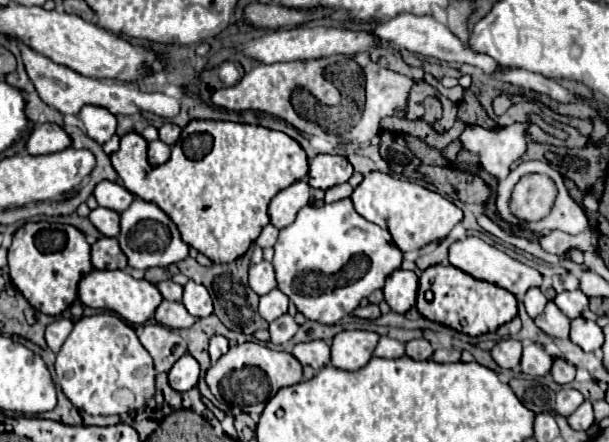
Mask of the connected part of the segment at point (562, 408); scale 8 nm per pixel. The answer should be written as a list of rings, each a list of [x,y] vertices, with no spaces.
[[[561,389],[557,393],[557,401],[555,401],[555,411],[563,417],[569,417],[581,403],[585,401],[585,397],[577,391],[577,389]]]

